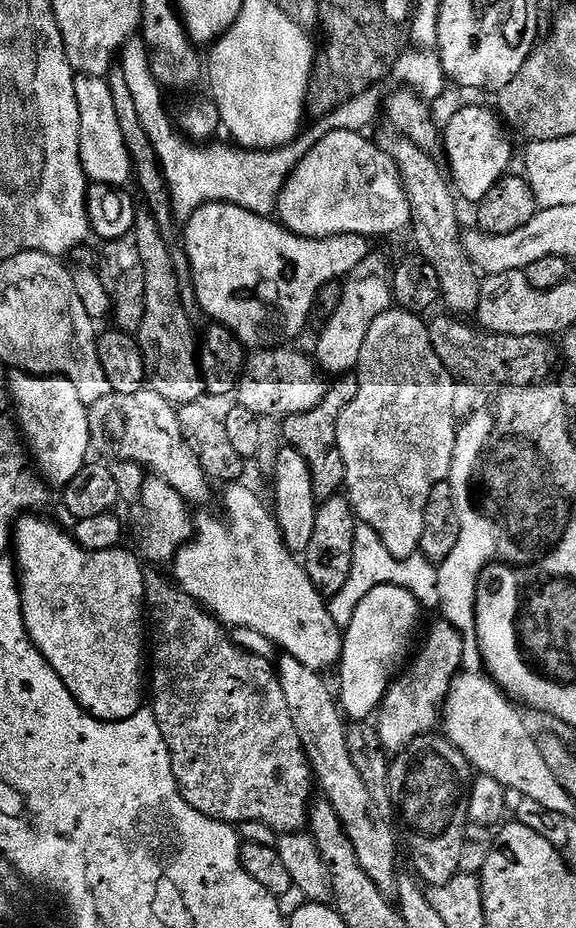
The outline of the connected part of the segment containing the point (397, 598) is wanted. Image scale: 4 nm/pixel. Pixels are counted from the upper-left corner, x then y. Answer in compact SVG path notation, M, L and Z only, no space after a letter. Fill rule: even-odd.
M393 584L375 587L358 602L358 610L354 610L354 618L350 618L350 626L343 633L343 659L338 664L338 703L349 721L371 721L379 711L390 684L411 655L413 632L420 615L422 609L414 596Z

